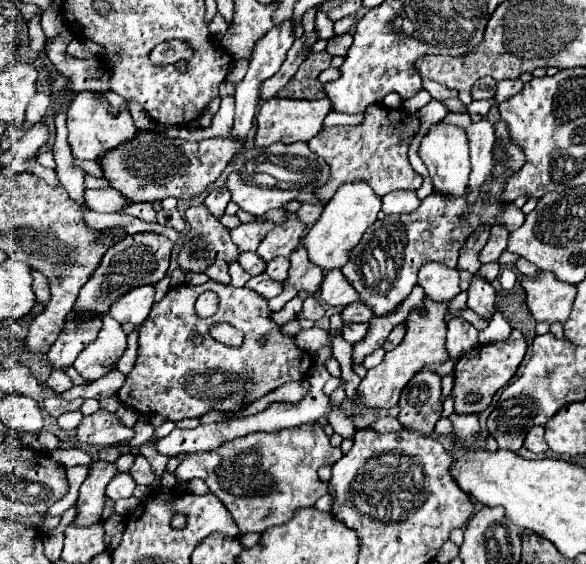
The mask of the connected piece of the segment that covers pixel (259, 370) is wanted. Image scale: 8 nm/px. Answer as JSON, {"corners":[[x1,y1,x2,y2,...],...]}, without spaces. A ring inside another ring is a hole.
{"corners":[[208,281,206,285,196,287,172,287,162,301,154,303,150,317,140,325,138,333,140,355,132,373,126,377,122,389,118,391,118,399,138,413,160,413,164,419,174,423,188,417,198,419,204,413,216,409,222,409,222,413,240,411,242,407,258,401,280,385,304,379,316,363,304,349,296,345,292,335,282,333,280,327,272,321,272,309,264,297,258,297,258,293,248,287,238,289,232,285,220,285,216,281],[204,291,214,291,220,303,212,317,200,319,196,315,194,303],[218,321,226,321,244,331,244,343,240,347,226,347,216,343,208,329],[194,335,202,337,200,345,192,343],[260,335,266,337,266,345,258,343]]}

